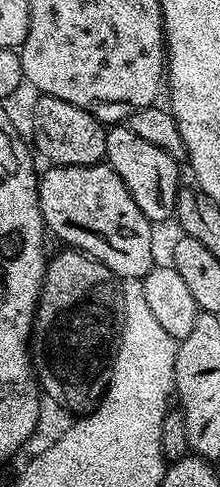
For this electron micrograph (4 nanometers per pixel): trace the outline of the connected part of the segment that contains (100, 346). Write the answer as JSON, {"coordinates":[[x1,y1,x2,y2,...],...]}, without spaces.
{"coordinates":[[63,249,60,255,50,256,47,272,43,274,43,288,35,305,35,324,31,327,31,370,41,388,59,407,76,411,82,417,92,411,107,389,111,364,123,331,123,288,117,276,101,261,83,251]]}

